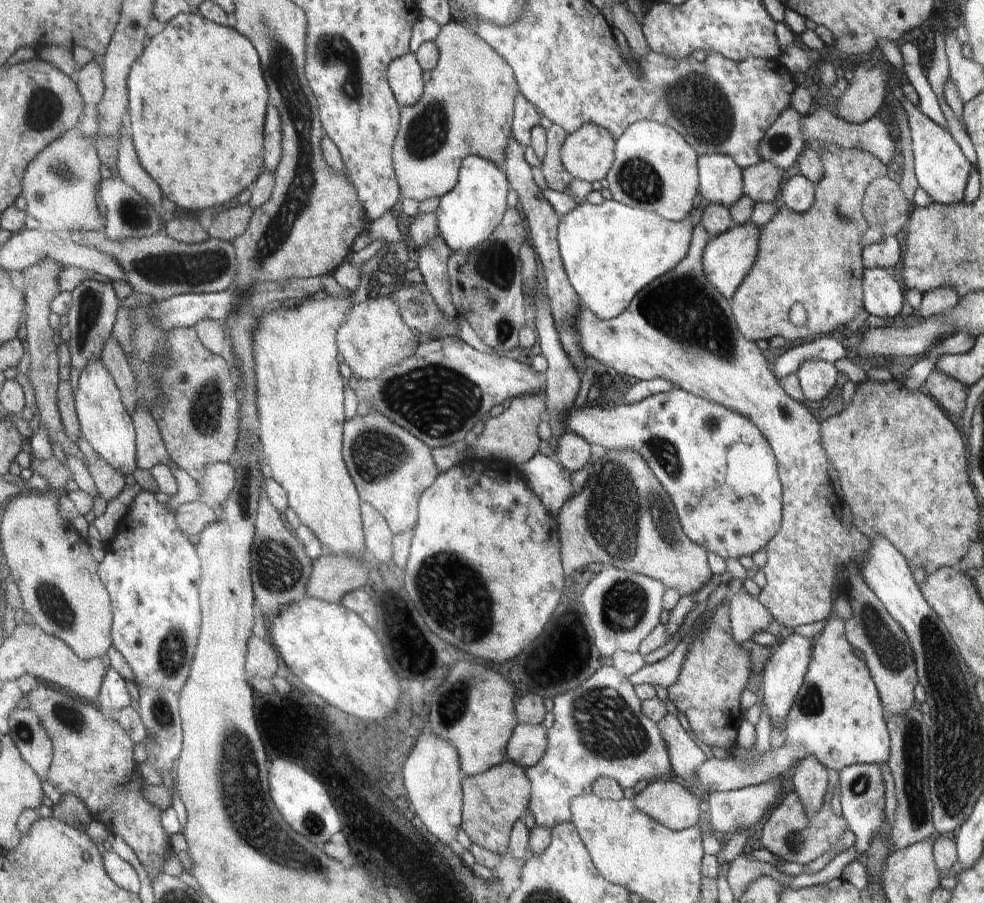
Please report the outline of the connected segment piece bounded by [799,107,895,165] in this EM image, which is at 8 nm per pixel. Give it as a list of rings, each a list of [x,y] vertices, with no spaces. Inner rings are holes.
[[[819,107],[812,114],[801,116],[799,128],[801,128],[803,140],[807,142],[817,139],[822,142],[833,142],[833,144],[837,144],[839,148],[845,148],[845,150],[847,148],[861,148],[885,165],[889,164],[895,155],[895,145],[893,145],[891,133],[882,118],[877,118],[876,115],[866,122],[855,125],[841,121],[835,116],[831,116],[825,108]]]

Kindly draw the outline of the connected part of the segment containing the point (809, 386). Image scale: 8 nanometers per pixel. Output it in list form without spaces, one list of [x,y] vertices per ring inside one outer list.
[[[805,360],[794,373],[808,402],[821,402],[833,388],[837,374],[834,364],[823,360]]]

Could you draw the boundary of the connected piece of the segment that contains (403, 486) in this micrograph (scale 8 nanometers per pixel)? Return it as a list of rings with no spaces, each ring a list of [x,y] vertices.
[[[375,411],[364,416],[355,415],[345,421],[344,457],[363,502],[372,504],[387,519],[394,534],[415,528],[421,495],[436,483],[437,477],[441,474],[432,448],[400,424]]]

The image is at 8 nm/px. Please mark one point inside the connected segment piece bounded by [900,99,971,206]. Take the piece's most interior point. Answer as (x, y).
(940, 169)

